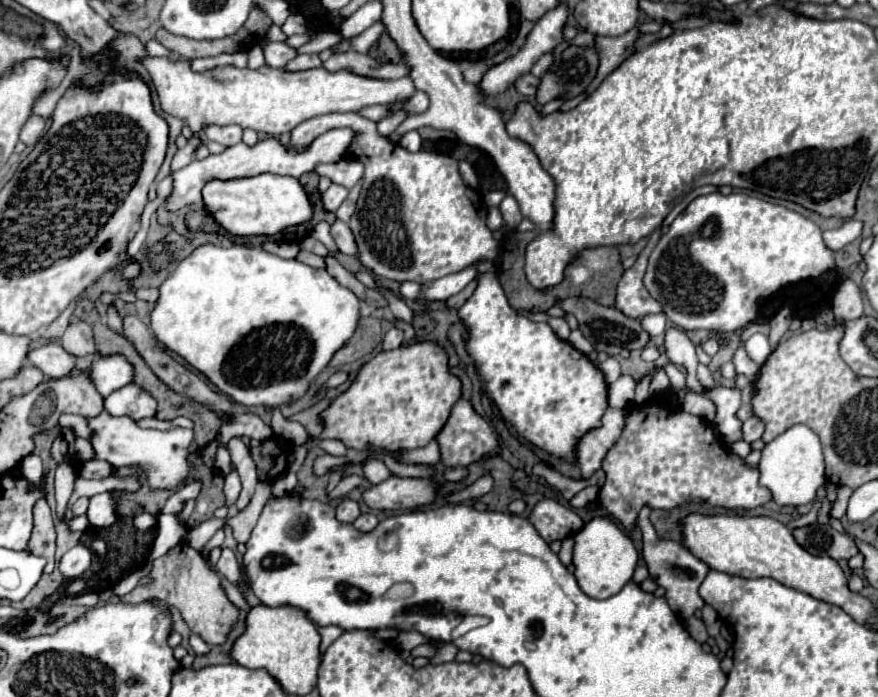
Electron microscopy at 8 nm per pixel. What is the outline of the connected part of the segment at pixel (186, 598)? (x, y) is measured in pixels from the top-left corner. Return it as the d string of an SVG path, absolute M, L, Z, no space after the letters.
M179 542L157 560L157 598L177 608L191 632L199 634L207 644L223 644L225 634L237 618L237 608L219 586L217 572L209 570L201 554L187 542Z

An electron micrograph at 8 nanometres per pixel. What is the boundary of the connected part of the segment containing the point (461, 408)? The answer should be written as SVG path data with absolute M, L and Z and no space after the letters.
M463 398L453 406L447 424L445 424L443 430L437 434L437 442L439 442L439 446L441 446L441 462L449 466L449 472L445 474L445 478L451 480L451 482L457 482L457 480L461 480L461 478L467 474L467 464L479 460L483 454L495 456L495 454L499 452L497 434L495 434L493 428L473 410L471 402L463 400Z

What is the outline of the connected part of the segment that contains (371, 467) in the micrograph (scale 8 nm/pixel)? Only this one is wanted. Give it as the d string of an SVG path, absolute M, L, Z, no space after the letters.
M371 460L371 462L363 464L363 476L373 484L381 484L383 480L387 480L391 476L391 472L385 468L385 464L381 460Z

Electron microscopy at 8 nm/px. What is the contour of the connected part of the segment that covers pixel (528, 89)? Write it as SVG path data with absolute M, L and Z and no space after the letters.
M525 74L523 78L519 78L519 80L515 82L515 88L517 88L517 92L519 92L519 94L533 98L533 96L537 94L539 82L541 82L541 80L539 80L537 76L533 76L533 74Z

